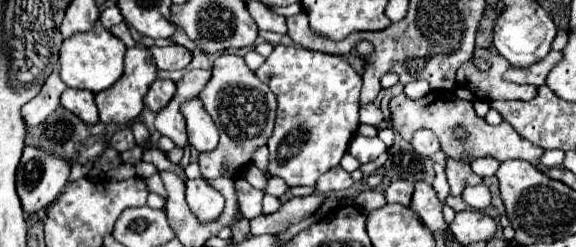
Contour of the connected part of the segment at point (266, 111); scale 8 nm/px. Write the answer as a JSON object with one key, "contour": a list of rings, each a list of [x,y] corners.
{"contour":[[[223,54],[215,60],[213,76],[201,90],[199,98],[205,104],[205,110],[213,118],[217,130],[219,130],[219,144],[211,152],[199,154],[199,166],[201,176],[221,178],[227,176],[227,170],[233,172],[233,176],[239,176],[247,164],[251,164],[251,156],[257,148],[265,146],[275,124],[275,110],[277,110],[277,98],[269,90],[265,82],[261,82],[255,72],[249,70],[245,60],[235,54]]]}

